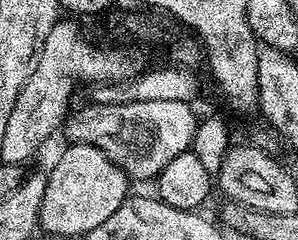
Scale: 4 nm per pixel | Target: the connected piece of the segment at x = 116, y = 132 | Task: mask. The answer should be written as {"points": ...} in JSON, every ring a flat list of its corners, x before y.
{"points":[[150,99,149,101,115,101,109,105,91,103,85,109,69,112,63,126,62,133,69,138,69,142,77,145,93,145,98,151,108,156,116,166,124,171,133,182,148,181,159,177,160,172,178,155,189,152,192,140,198,128,198,116,192,110,193,106,186,101,170,103,170,99]]}

